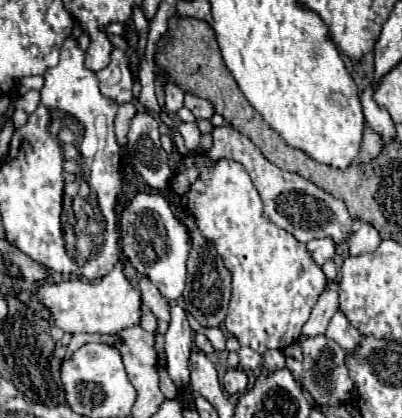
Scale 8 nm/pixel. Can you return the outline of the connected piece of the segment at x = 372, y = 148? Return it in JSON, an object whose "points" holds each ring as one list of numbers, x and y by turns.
{"points":[[366,124,364,126,364,134,362,134,362,148,360,148,360,158,358,160,362,160,362,162,372,160,374,156,378,156,382,146,384,146,382,136]]}

